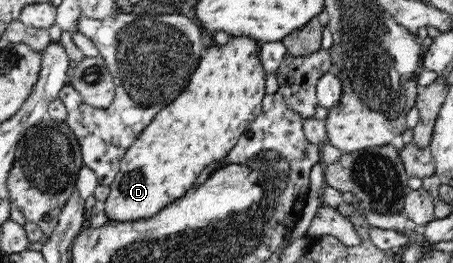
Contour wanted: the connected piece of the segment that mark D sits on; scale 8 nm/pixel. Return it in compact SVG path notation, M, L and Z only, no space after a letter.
M247 36L232 37L226 45L213 44L206 49L189 85L177 99L164 107L126 151L105 201L108 221L130 222L149 219L169 204L181 199L198 175L211 163L224 159L245 128L261 113L265 92L265 70L259 62L259 42Z

